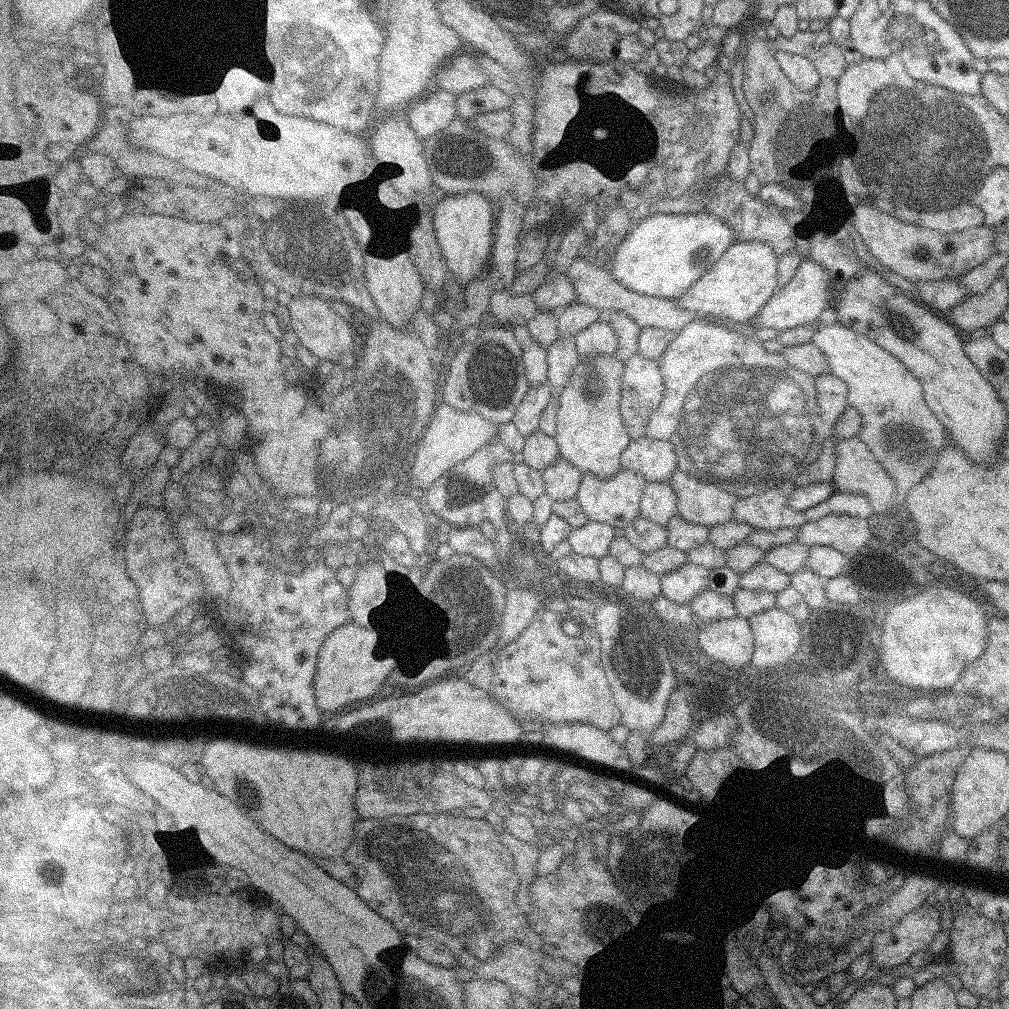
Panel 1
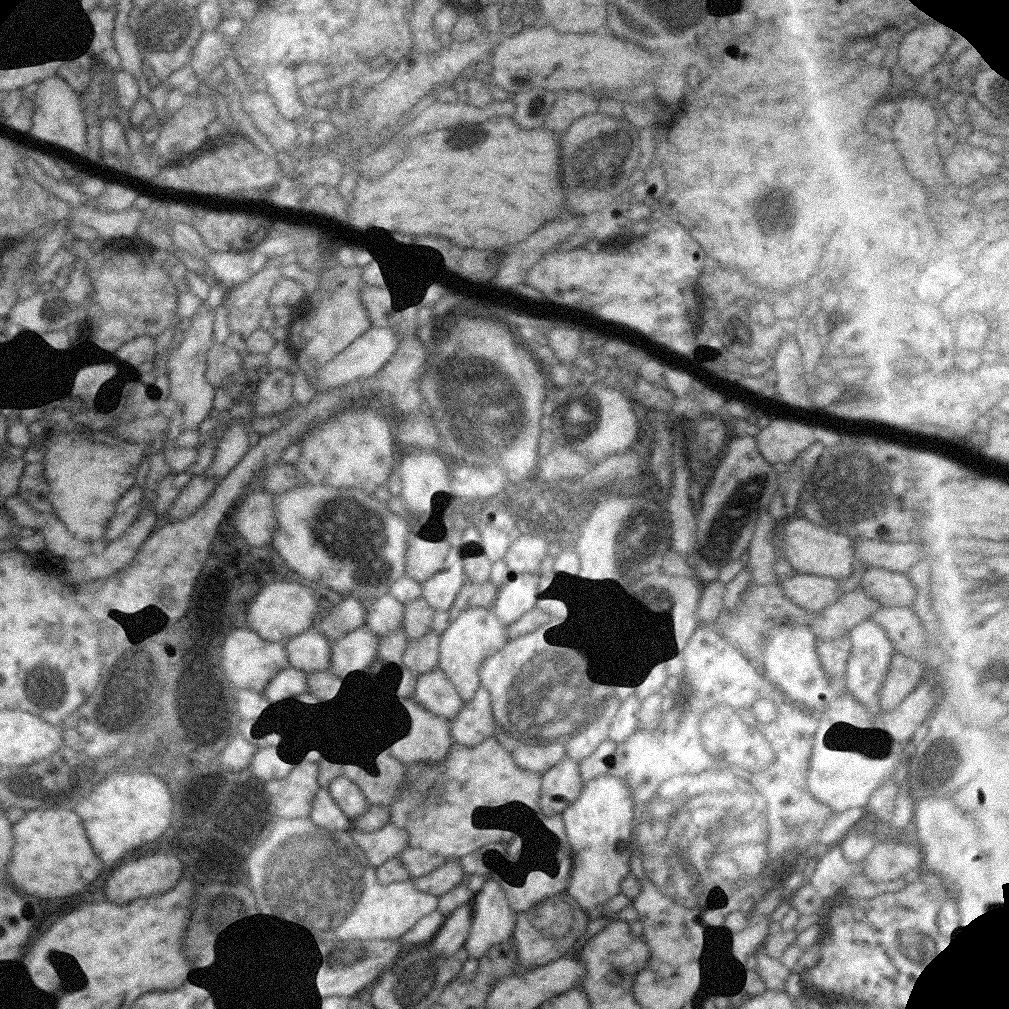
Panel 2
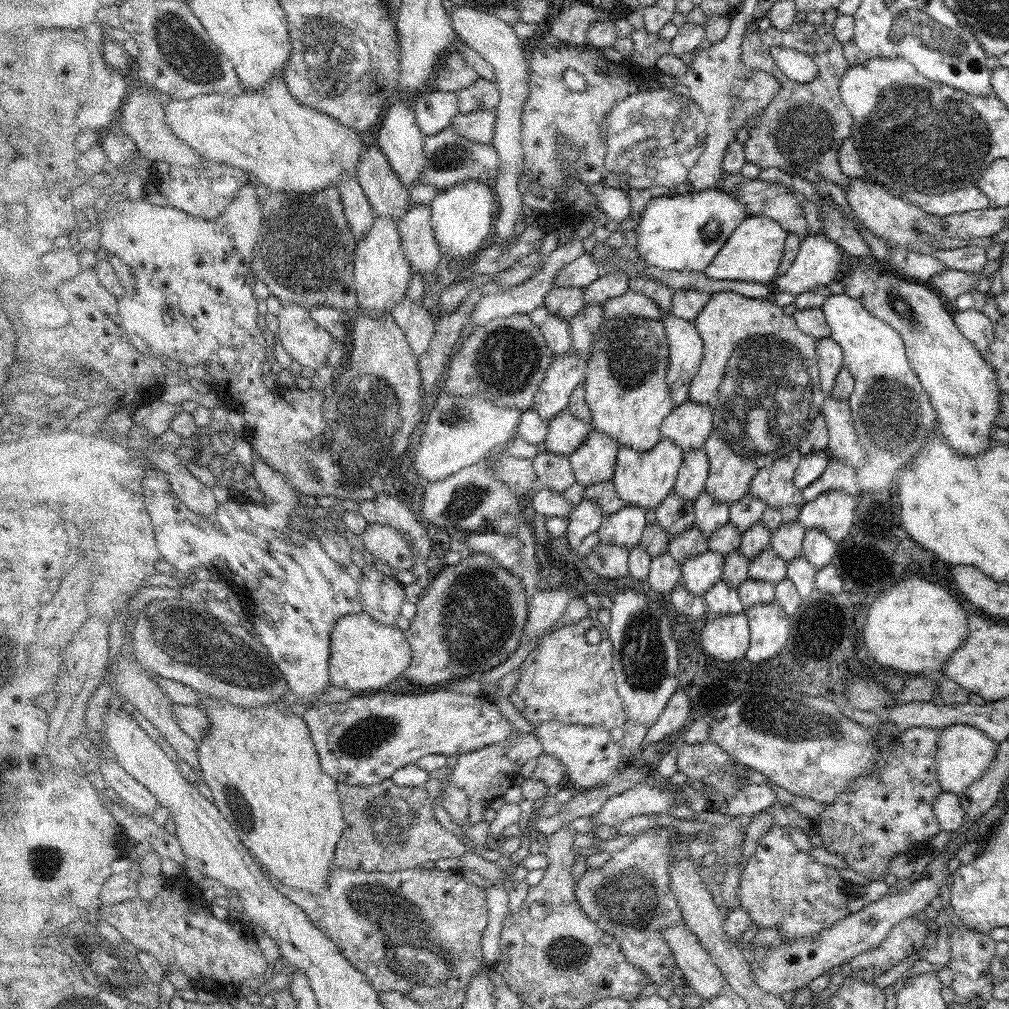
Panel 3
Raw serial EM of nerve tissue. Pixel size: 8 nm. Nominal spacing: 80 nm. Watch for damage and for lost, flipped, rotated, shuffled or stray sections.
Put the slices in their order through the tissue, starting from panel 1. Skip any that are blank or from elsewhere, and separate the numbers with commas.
1, 3, 2

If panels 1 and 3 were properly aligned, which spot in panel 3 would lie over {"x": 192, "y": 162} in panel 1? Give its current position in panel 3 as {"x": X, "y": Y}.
{"x": 209, "y": 151}

